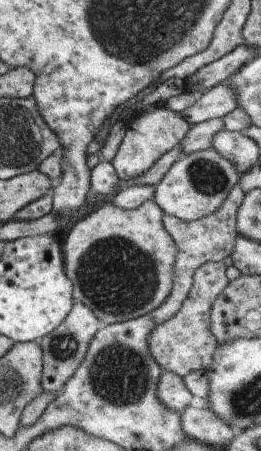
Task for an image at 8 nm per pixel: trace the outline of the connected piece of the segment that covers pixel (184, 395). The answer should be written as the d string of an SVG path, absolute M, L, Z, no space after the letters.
M162 371L160 374L156 384L156 393L160 405L177 413L180 413L189 404L194 394L184 385L182 377L169 371Z

